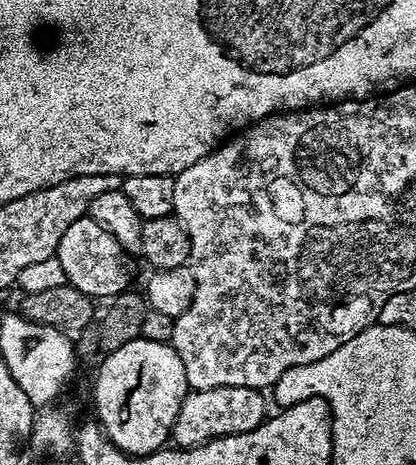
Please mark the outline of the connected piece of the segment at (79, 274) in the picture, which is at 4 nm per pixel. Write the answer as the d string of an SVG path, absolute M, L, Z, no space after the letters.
M79 218L74 220L74 224L70 224L70 228L66 228L56 249L55 258L66 271L67 285L78 288L78 292L86 292L94 300L111 300L133 285L133 255L124 250L120 241L93 218Z

